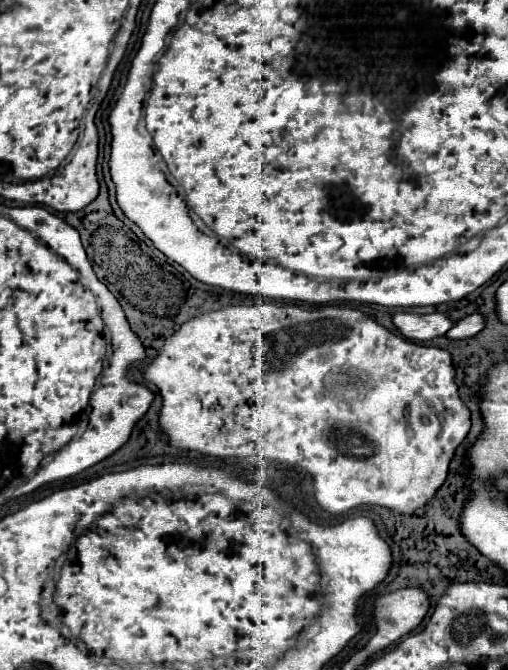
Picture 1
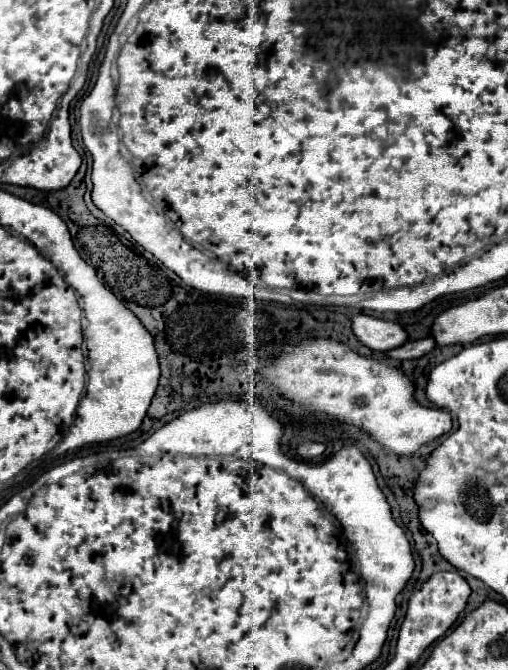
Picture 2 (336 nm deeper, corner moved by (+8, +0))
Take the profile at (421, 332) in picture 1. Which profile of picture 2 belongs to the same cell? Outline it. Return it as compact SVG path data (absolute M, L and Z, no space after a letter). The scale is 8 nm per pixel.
M355 314L351 318L351 330L371 350L387 352L407 342L407 332L397 322L387 322L367 314Z

